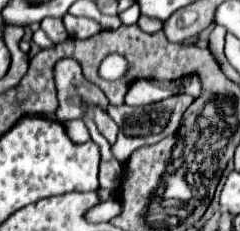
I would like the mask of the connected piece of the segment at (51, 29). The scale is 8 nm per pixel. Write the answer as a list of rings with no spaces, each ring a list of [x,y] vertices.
[[[46,17],[46,19],[42,19],[42,21],[40,21],[40,25],[42,25],[44,33],[48,35],[48,39],[50,39],[52,43],[62,43],[62,41],[70,39],[70,35],[68,35],[68,33],[66,33],[66,29],[64,29],[62,19]]]

